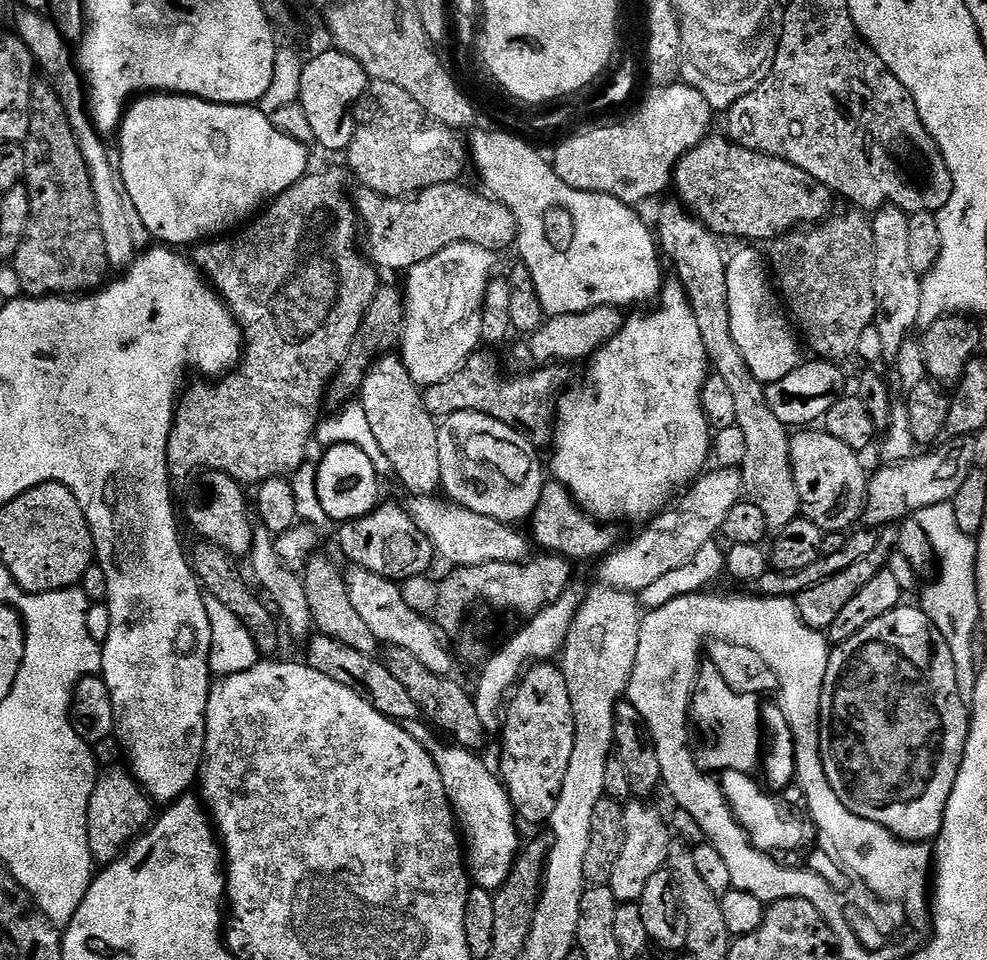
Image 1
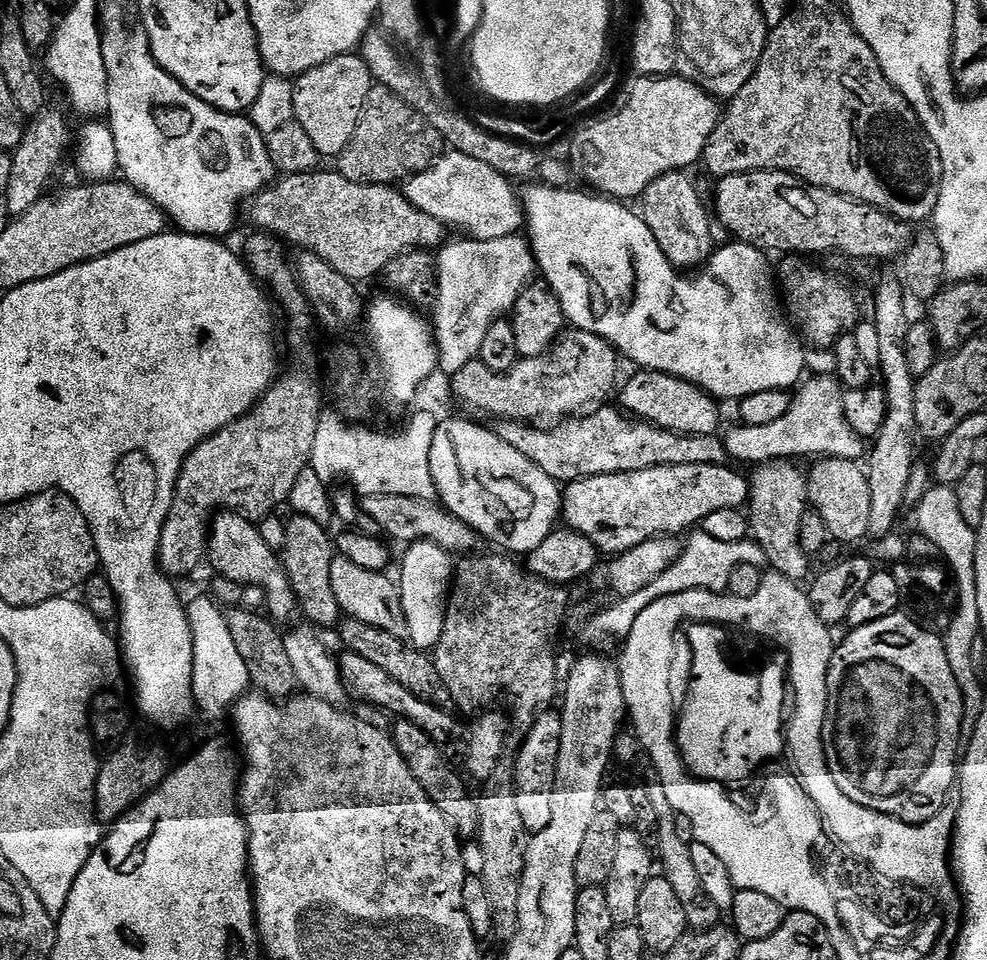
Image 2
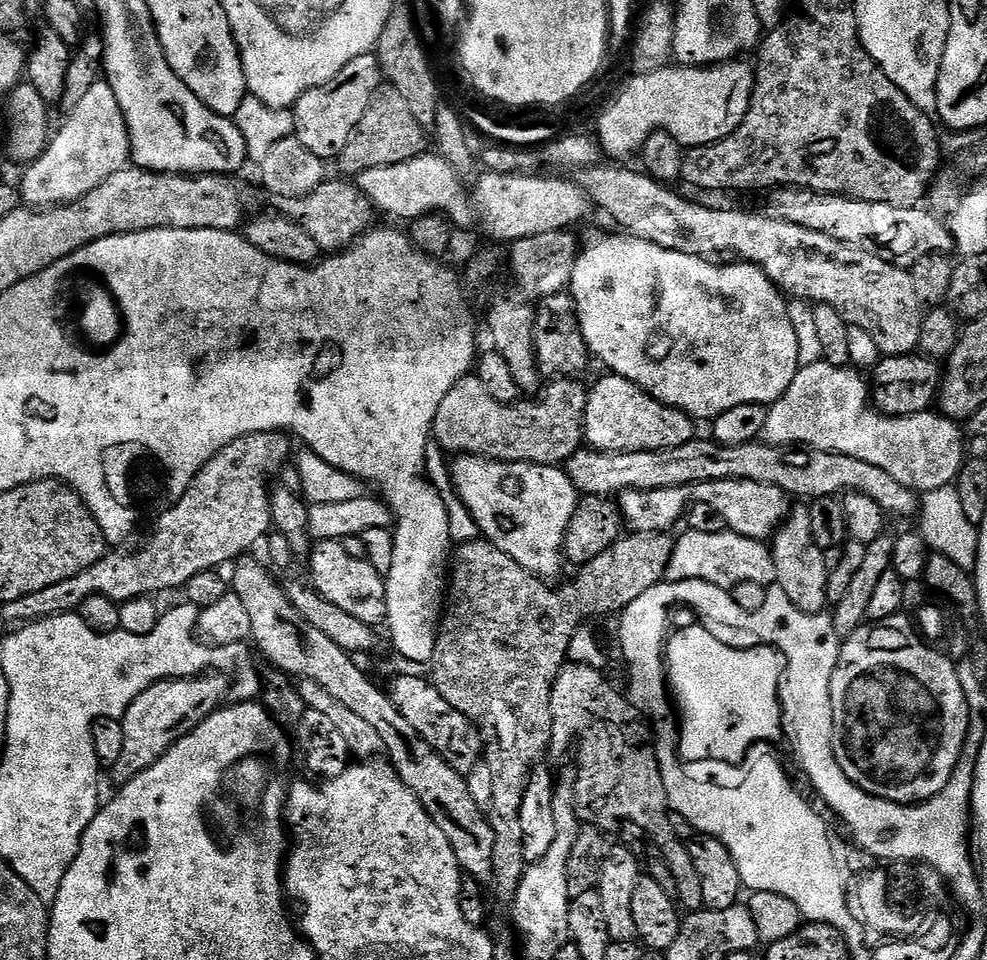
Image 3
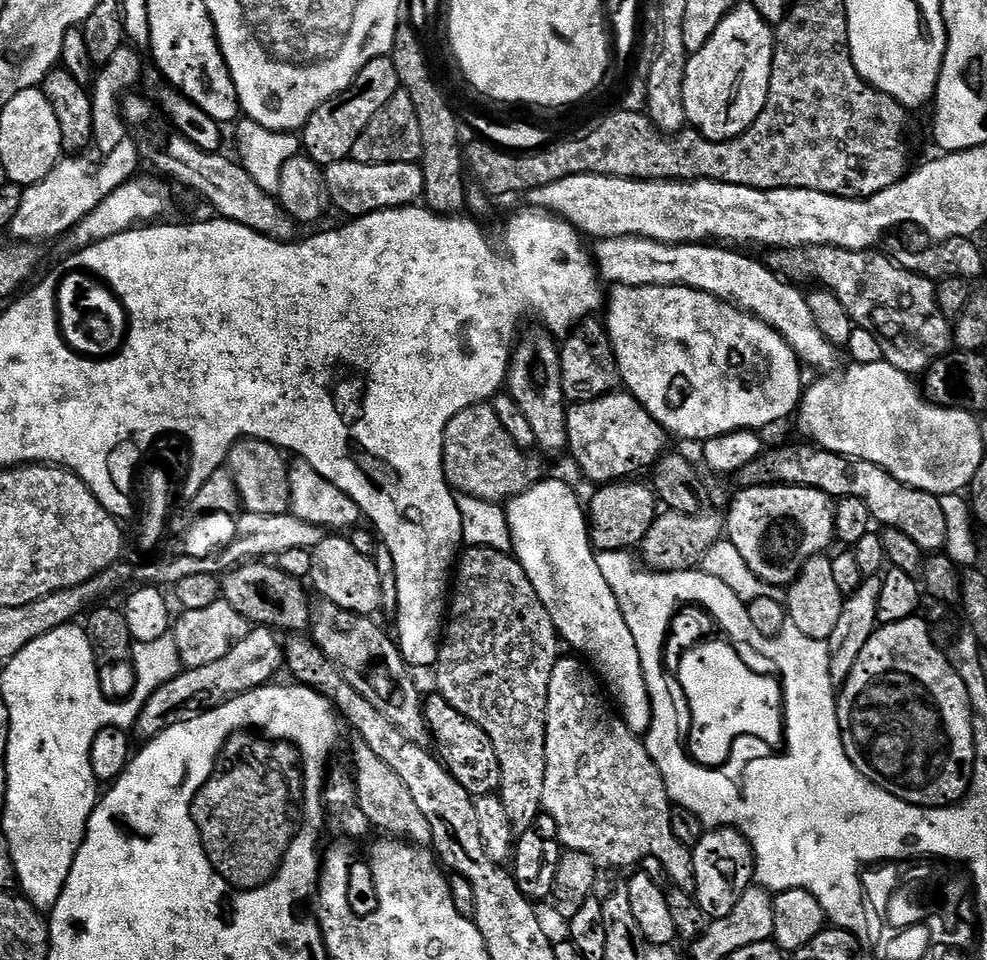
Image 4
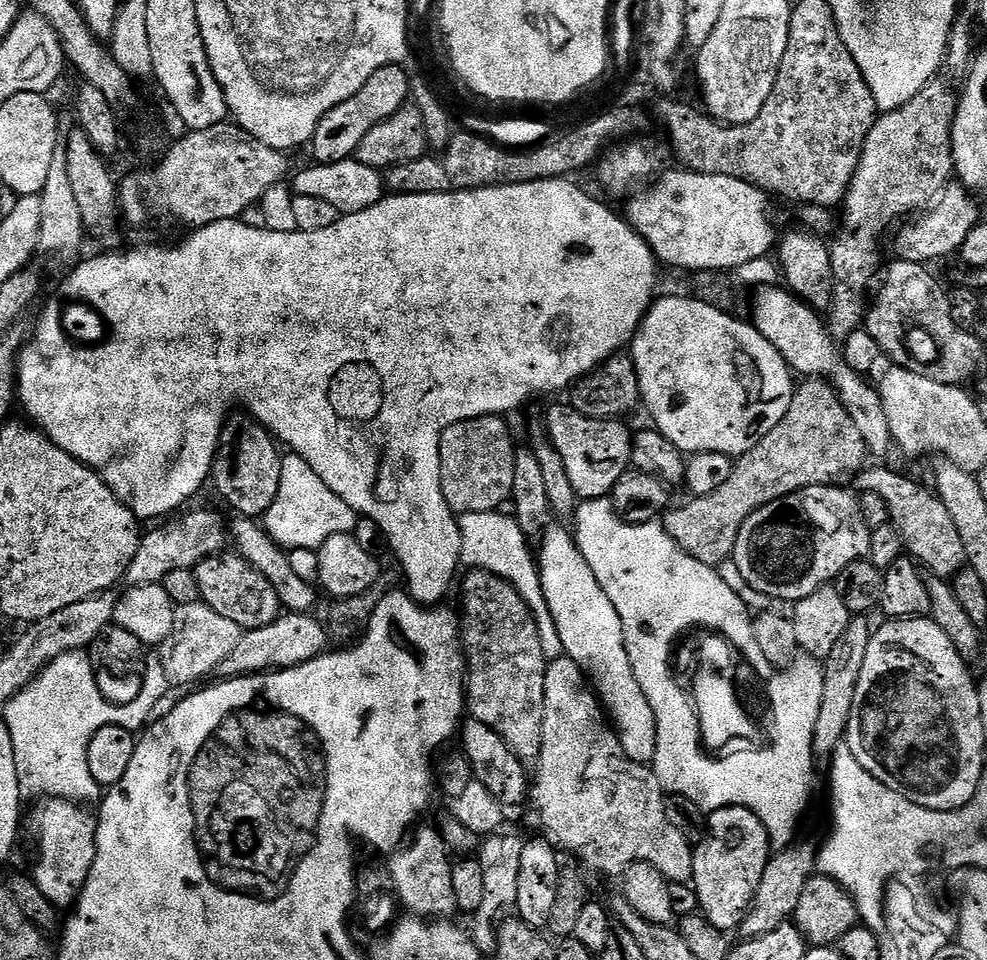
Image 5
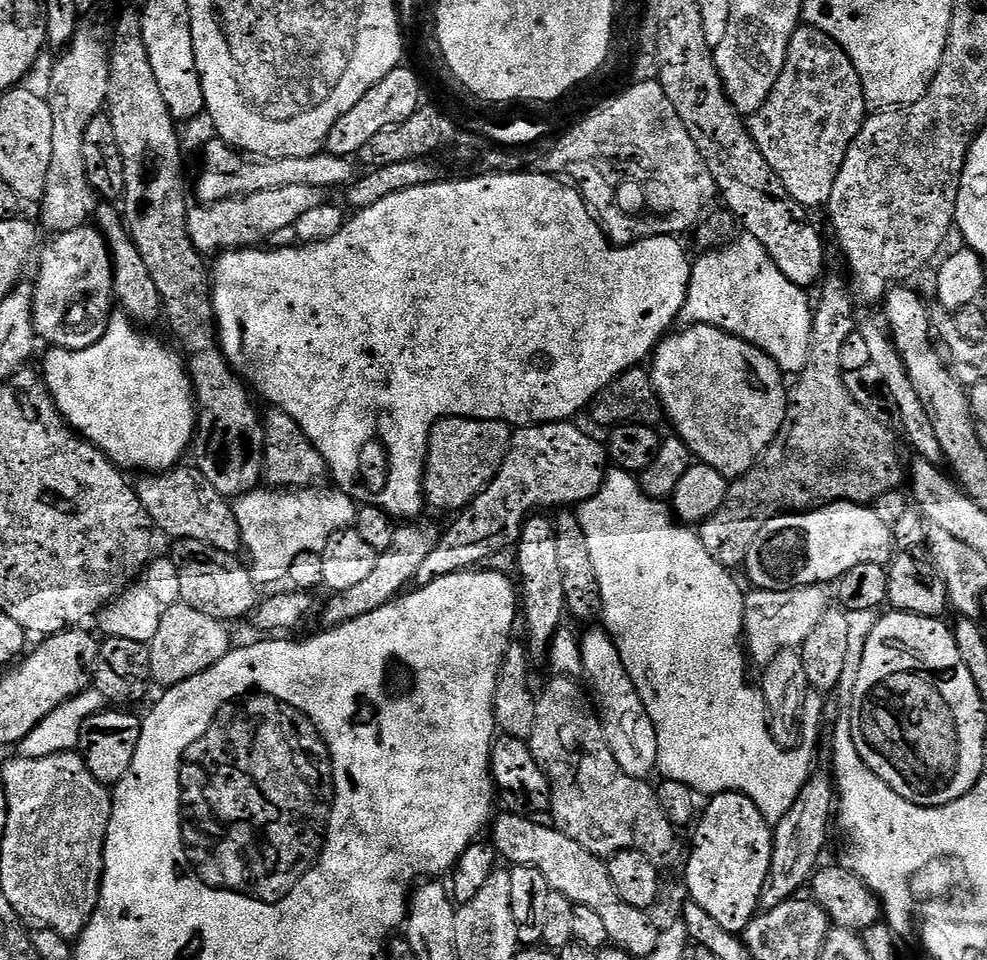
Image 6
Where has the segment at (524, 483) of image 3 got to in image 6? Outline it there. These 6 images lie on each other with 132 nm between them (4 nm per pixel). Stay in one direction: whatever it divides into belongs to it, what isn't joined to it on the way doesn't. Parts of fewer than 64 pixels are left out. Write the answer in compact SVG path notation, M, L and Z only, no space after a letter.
M597 626L580 636L580 653L584 667L582 676L588 679L586 688L600 718L610 754L614 754L614 762L618 762L626 774L648 780L651 772L657 771L658 734L654 722L650 722L650 714L646 714L646 706L642 706L642 698L638 698L638 690L634 690L634 682L630 682L630 674L626 674L626 666L622 666L618 646L603 627Z

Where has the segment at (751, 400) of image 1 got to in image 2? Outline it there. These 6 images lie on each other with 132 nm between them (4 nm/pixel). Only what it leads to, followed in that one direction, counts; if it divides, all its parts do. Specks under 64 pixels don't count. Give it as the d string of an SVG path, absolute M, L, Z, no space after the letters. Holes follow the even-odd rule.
M687 171L667 172L664 176L660 176L655 180L647 190L644 191L642 203L642 215L646 226L650 230L650 234L654 234L654 242L658 242L658 246L662 250L662 254L666 254L666 258L678 270L696 270L708 263L714 251L714 243L712 244L712 224L714 228L714 220L704 209L704 200L700 197L698 189L692 185L692 180L688 177ZM769 462L759 465L750 476L750 495L746 515L750 521L750 536L765 551L771 571L781 572L797 582L809 579L809 553L800 545L802 518L810 511L808 478L792 462Z

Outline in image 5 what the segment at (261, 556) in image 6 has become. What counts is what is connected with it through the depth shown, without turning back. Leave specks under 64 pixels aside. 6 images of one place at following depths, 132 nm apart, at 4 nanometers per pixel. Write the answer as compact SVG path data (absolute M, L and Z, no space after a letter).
M288 454L280 461L282 466L282 482L278 486L278 498L274 498L274 506L264 513L262 517L262 527L268 533L271 540L279 544L285 550L293 548L314 548L320 549L326 542L326 538L334 538L334 534L355 533L356 521L358 519L356 511L318 474L314 474L310 462L306 462L301 456Z

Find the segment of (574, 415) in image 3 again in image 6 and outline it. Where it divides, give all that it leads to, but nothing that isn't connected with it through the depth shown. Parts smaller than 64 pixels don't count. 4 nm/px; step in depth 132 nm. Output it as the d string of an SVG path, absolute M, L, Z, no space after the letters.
M448 416L432 427L424 466L424 498L444 512L459 513L498 474L512 441L513 429L502 420Z

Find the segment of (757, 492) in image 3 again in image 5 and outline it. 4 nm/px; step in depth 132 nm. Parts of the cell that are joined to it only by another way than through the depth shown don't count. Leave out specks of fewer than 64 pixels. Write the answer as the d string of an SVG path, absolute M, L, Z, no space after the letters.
M830 484L803 488L754 510L754 514L750 514L746 522L742 522L742 530L738 530L734 559L743 578L746 578L746 582L754 590L768 595L774 602L795 602L814 594L814 590L831 585L842 574L842 570L850 566L850 562L867 557L872 529L866 526L862 518L859 499L842 489L843 487Z

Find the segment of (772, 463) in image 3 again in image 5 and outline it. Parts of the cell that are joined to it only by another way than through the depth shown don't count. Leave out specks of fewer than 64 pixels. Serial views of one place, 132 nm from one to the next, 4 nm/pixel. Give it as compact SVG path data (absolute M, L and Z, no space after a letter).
M888 466L876 467L880 468L865 467L855 477L854 483L860 492L878 494L878 498L886 502L890 523L898 530L907 555L933 576L952 578L964 569L966 561L962 550L962 537L958 535L958 529L954 527L946 506L942 506L933 489L929 485L927 488L926 485L911 480L908 476L899 476L892 468L884 468Z

